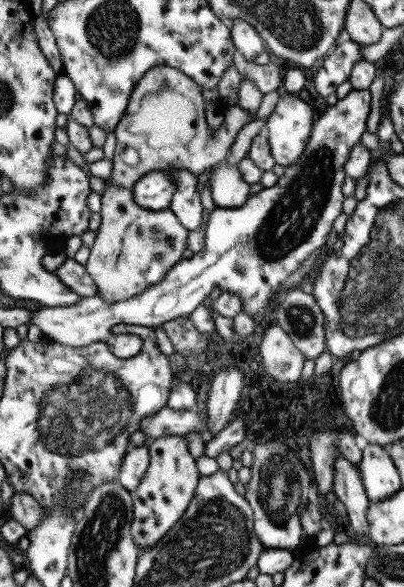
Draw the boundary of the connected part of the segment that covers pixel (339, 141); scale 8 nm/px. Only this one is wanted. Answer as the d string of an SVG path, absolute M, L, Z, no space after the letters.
M352 90L314 122L308 148L298 163L290 165L272 187L263 188L251 195L242 207L218 208L206 217L204 225L204 247L191 258L184 258L177 263L166 277L157 285L149 287L145 293L130 299L110 304L99 295L83 297L80 302L70 307L43 307L32 313L31 323L38 326L42 334L48 335L62 345L82 347L96 341L107 341L114 333L112 329L118 324L142 325L144 327L162 326L176 318L194 313L200 303L208 299L208 295L218 287L221 291L237 293L244 303L244 312L250 316L265 314L270 299L280 285L286 283L288 275L292 275L304 259L310 257L318 247L322 247L332 233L338 218L343 214L347 197L343 192L346 176L346 162L351 149L360 141L366 129L372 110L373 96L370 90Z

